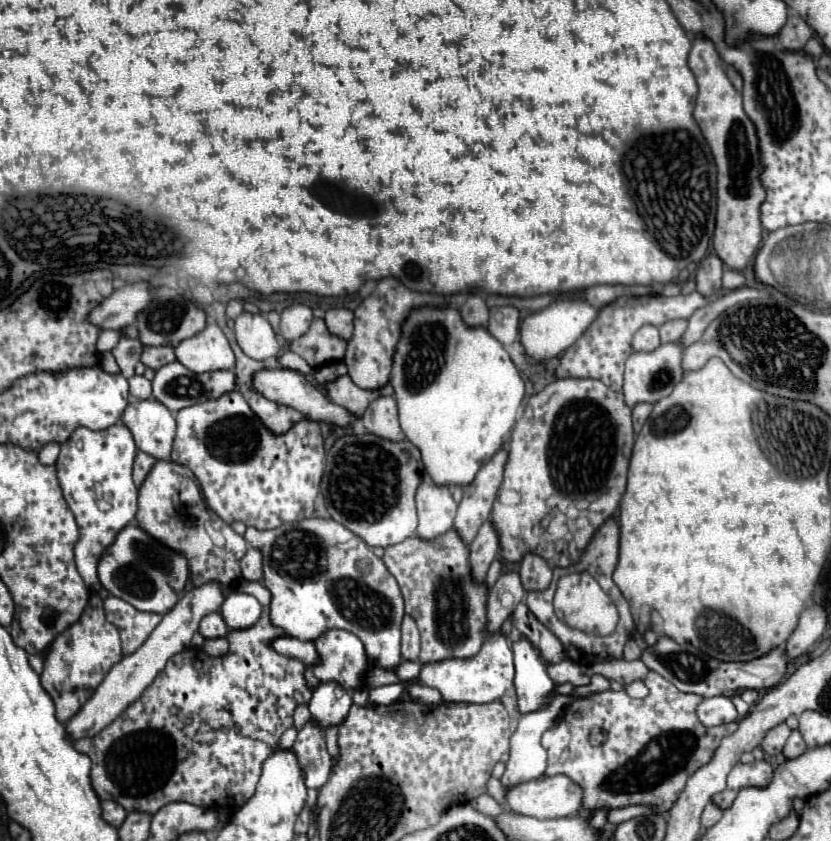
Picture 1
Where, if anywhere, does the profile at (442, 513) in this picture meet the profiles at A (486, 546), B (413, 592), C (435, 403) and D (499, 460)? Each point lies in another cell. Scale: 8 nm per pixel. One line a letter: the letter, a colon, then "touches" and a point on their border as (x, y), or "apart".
A: apart
B: touches (433, 538)
C: touches (438, 484)
D: touches (455, 514)

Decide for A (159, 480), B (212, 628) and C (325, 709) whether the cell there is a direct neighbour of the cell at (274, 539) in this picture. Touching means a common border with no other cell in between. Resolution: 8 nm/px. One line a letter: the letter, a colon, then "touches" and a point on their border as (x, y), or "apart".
A: touches (246, 540)
B: apart
C: apart

